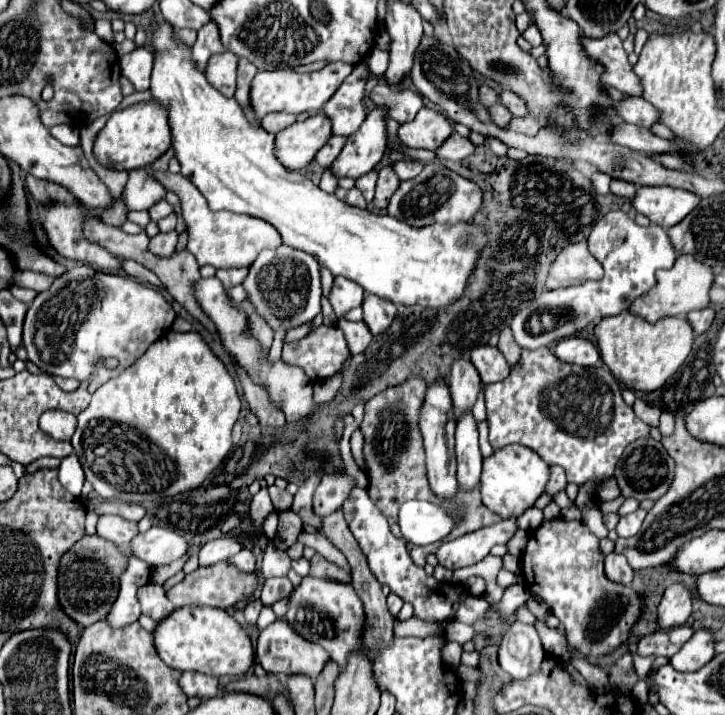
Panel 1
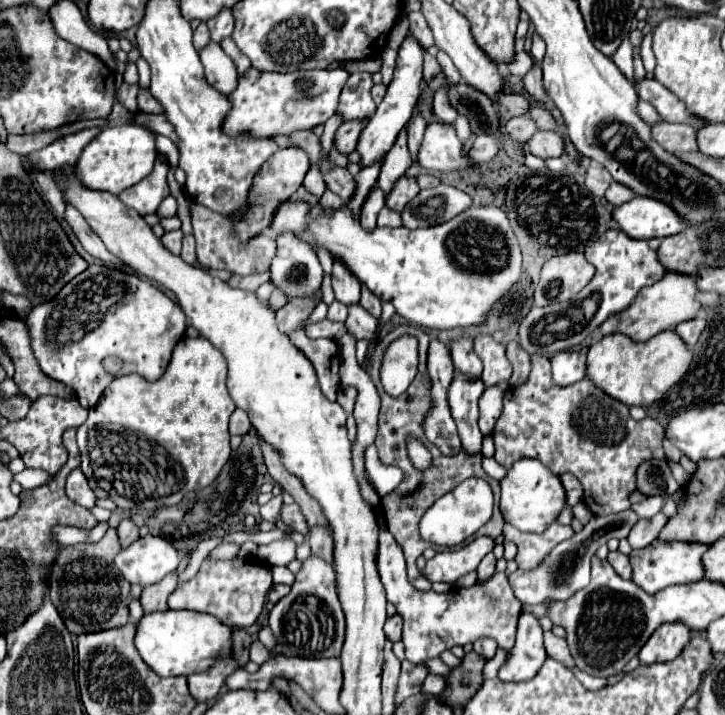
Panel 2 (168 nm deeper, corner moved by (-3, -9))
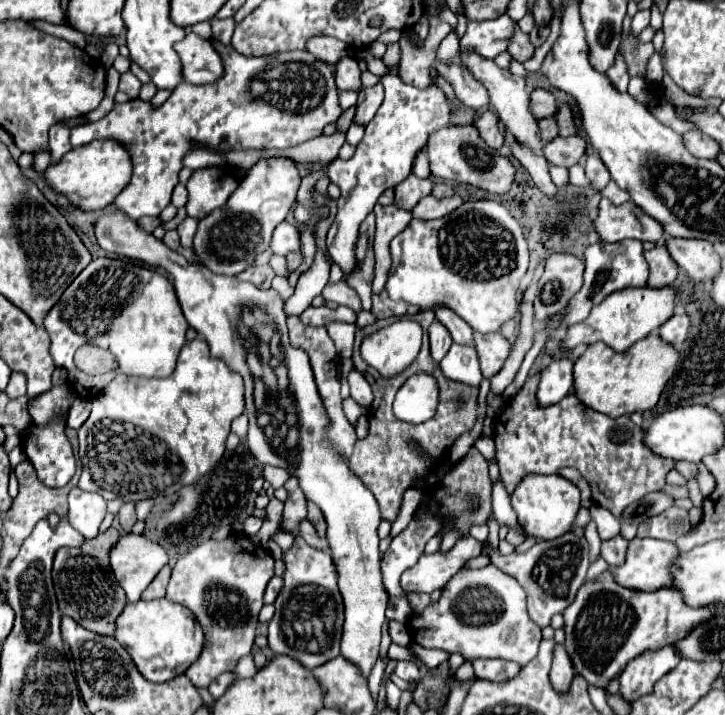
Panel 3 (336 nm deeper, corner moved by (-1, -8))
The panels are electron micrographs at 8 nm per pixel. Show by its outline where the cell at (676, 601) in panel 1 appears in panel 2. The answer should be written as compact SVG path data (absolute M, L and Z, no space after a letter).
M682 621L660 625L646 641L644 649L638 653L638 659L644 665L656 663L656 661L670 661L678 657L678 653L684 649L688 641L690 641L690 629L686 629Z

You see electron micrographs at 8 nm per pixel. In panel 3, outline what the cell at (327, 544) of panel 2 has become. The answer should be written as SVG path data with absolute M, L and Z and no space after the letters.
M308 502L308 520L316 526L316 530L318 530L318 534L320 536L324 536L326 534L326 524L324 524L324 514L312 504L312 502Z

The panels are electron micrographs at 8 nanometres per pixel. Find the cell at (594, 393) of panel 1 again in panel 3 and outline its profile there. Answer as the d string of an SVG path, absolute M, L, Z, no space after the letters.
M540 374L528 376L522 390L504 406L504 414L500 418L502 428L494 428L496 460L498 460L500 478L504 482L506 492L512 494L516 490L516 484L520 484L520 480L528 474L556 474L560 468L572 466L572 468L580 470L580 474L588 480L588 484L592 488L594 504L610 510L612 516L620 518L624 514L624 508L628 508L628 504L640 500L642 496L646 496L654 490L660 490L666 484L664 478L666 478L668 470L674 466L672 460L664 460L664 458L656 456L654 452L648 452L648 448L644 444L644 430L638 428L636 424L632 424L632 420L628 416L608 418L606 414L588 410L576 400L574 392L570 392L564 400L560 400L554 406L542 408L536 400L538 380L540 380Z

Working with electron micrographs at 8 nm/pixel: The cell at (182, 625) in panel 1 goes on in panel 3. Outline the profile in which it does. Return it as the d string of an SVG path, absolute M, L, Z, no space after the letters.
M166 598L144 602L138 600L136 604L126 604L124 612L116 620L114 638L132 654L132 660L138 672L156 684L168 682L188 670L192 662L202 652L204 634L198 620L188 612L188 608L168 602Z

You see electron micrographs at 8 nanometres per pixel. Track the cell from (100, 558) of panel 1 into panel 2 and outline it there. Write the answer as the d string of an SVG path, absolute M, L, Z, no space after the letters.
M108 529L106 535L94 545L72 545L60 551L60 557L52 567L48 593L72 635L104 631L120 627L128 621L130 583L122 577L122 573L118 573L114 565L114 557L118 553L120 541L116 529Z

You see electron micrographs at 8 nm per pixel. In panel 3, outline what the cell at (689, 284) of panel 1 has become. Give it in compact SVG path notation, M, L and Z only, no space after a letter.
M666 286L666 288L628 288L614 292L612 296L606 296L600 306L592 308L588 320L584 324L574 324L568 328L566 336L560 340L560 350L574 350L580 344L594 344L594 342L604 342L616 352L626 352L632 344L638 340L646 338L650 332L656 332L670 316L674 310L674 300L676 300L676 290Z

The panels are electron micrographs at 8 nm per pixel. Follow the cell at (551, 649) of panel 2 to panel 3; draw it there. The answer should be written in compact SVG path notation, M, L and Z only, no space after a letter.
M558 644L556 652L554 652L552 670L550 670L550 680L552 680L552 686L556 688L556 692L560 692L560 694L568 692L568 688L572 686L572 676L574 676L572 662L570 662L564 646Z

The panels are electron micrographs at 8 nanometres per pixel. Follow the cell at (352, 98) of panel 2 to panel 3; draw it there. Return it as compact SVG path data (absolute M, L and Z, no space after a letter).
M352 56L340 58L336 64L336 86L338 90L360 90L360 68Z

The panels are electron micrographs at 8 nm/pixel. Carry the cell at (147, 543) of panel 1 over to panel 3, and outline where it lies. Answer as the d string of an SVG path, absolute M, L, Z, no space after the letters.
M136 534L120 536L110 552L112 572L118 584L124 588L128 602L140 600L140 594L166 564L166 550L160 544Z

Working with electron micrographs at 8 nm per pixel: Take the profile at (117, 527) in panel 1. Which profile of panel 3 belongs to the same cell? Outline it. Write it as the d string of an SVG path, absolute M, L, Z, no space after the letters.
M122 504L120 512L118 512L118 520L120 520L122 528L124 528L126 532L130 532L130 530L132 530L132 526L134 526L134 522L136 522L134 504Z

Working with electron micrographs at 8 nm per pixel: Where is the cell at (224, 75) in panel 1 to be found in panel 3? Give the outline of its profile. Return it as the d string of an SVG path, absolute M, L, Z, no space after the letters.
M188 32L184 40L174 44L180 60L184 82L190 84L208 84L222 76L222 58L210 44L210 40L200 38L194 32Z

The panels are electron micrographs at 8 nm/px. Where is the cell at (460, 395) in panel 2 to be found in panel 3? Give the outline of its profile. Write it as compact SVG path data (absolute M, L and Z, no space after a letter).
M452 344L444 360L440 362L440 368L450 380L466 382L470 386L480 386L482 372L478 366L478 354L474 348L464 348L462 344Z

